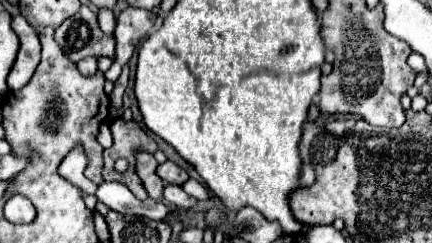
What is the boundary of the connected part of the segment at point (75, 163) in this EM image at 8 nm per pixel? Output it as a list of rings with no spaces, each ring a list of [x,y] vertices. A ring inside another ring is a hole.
[[[74,148],[74,150],[62,160],[58,172],[60,172],[60,176],[64,176],[64,178],[70,180],[72,184],[76,184],[82,192],[94,194],[94,192],[96,192],[96,184],[90,182],[90,180],[84,176],[84,168],[86,168],[86,156],[84,156],[82,148]]]

